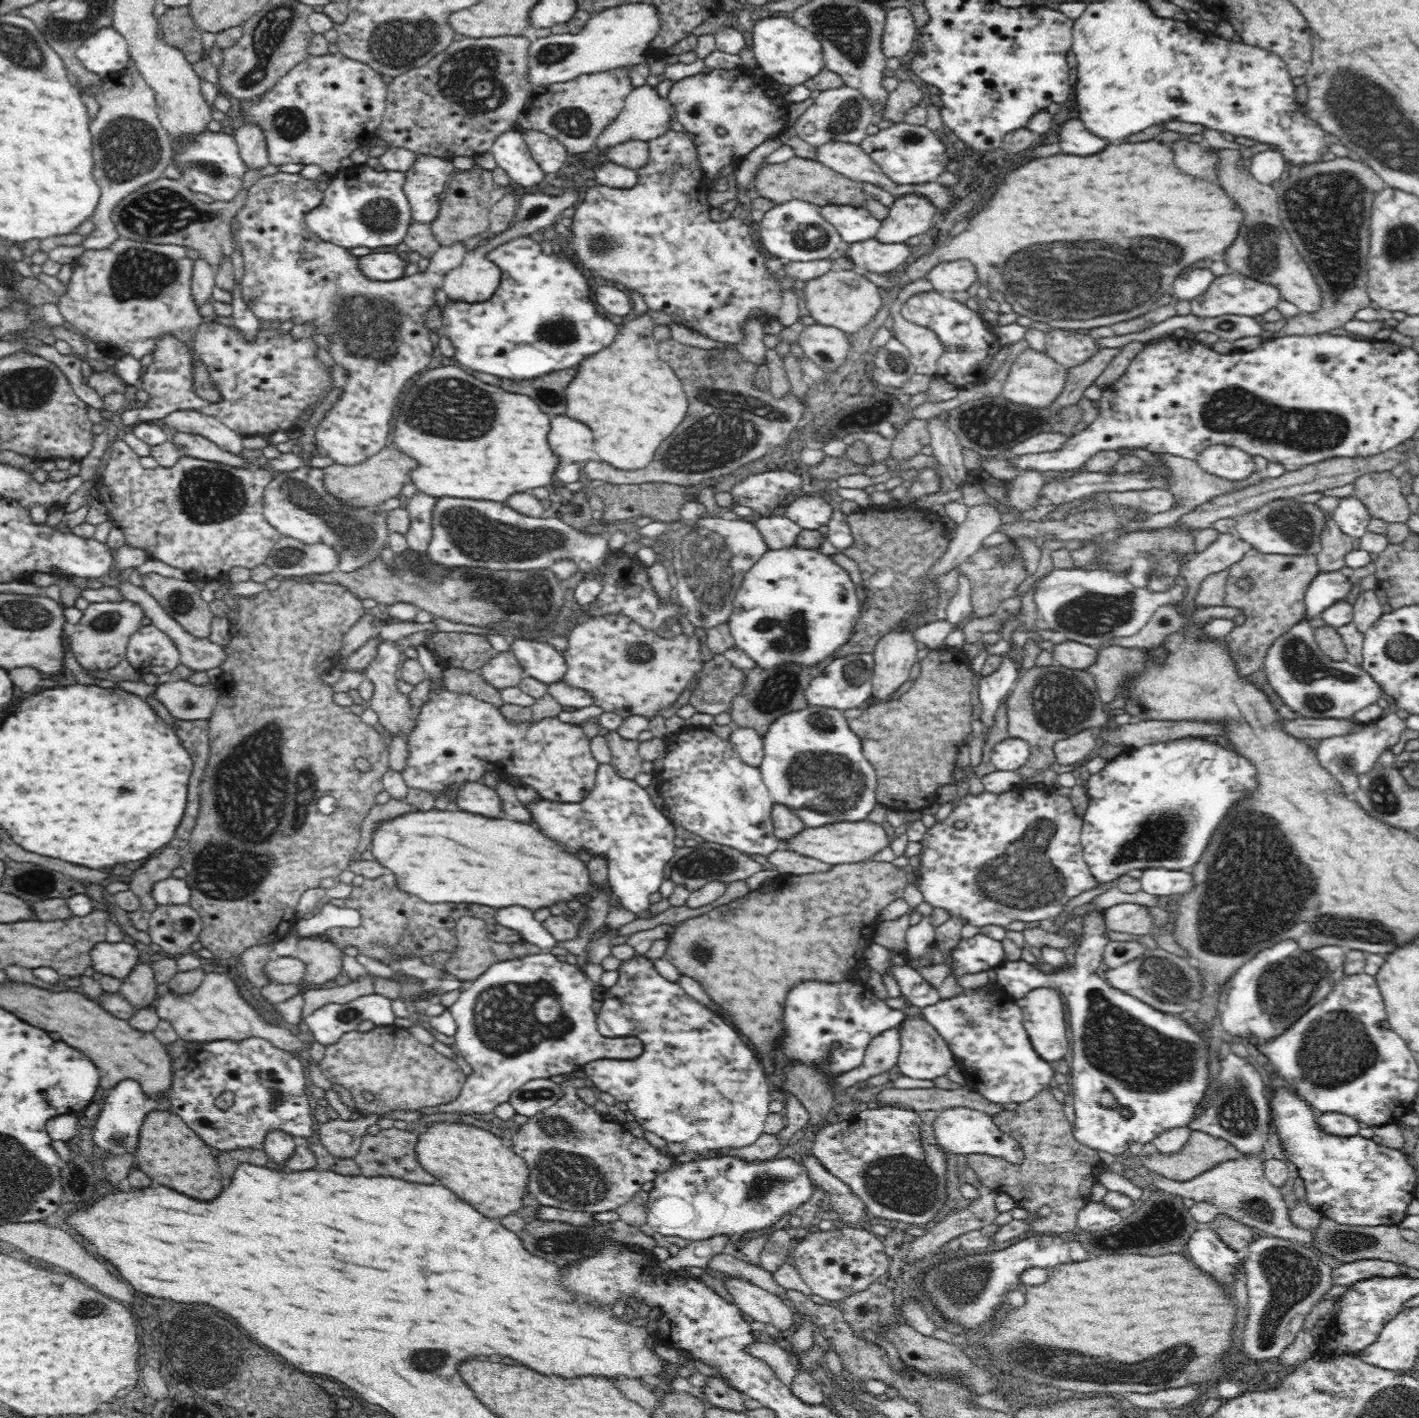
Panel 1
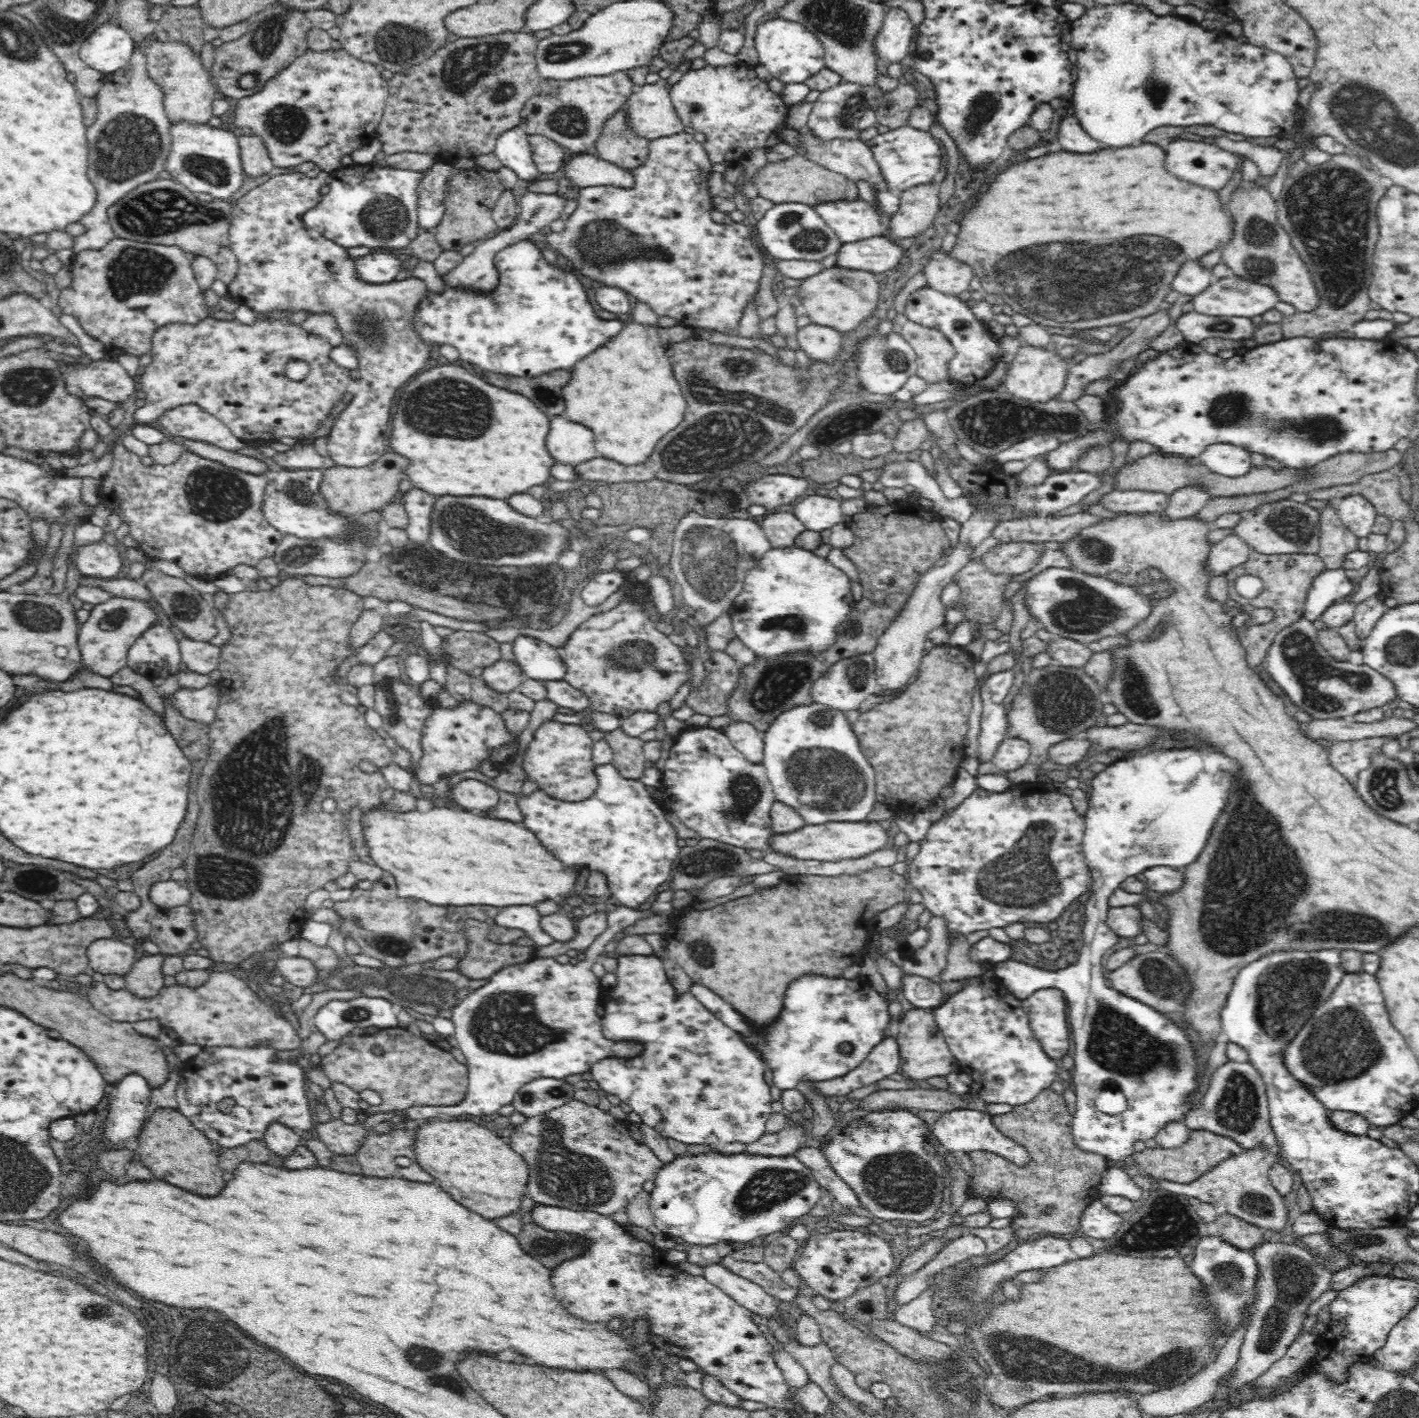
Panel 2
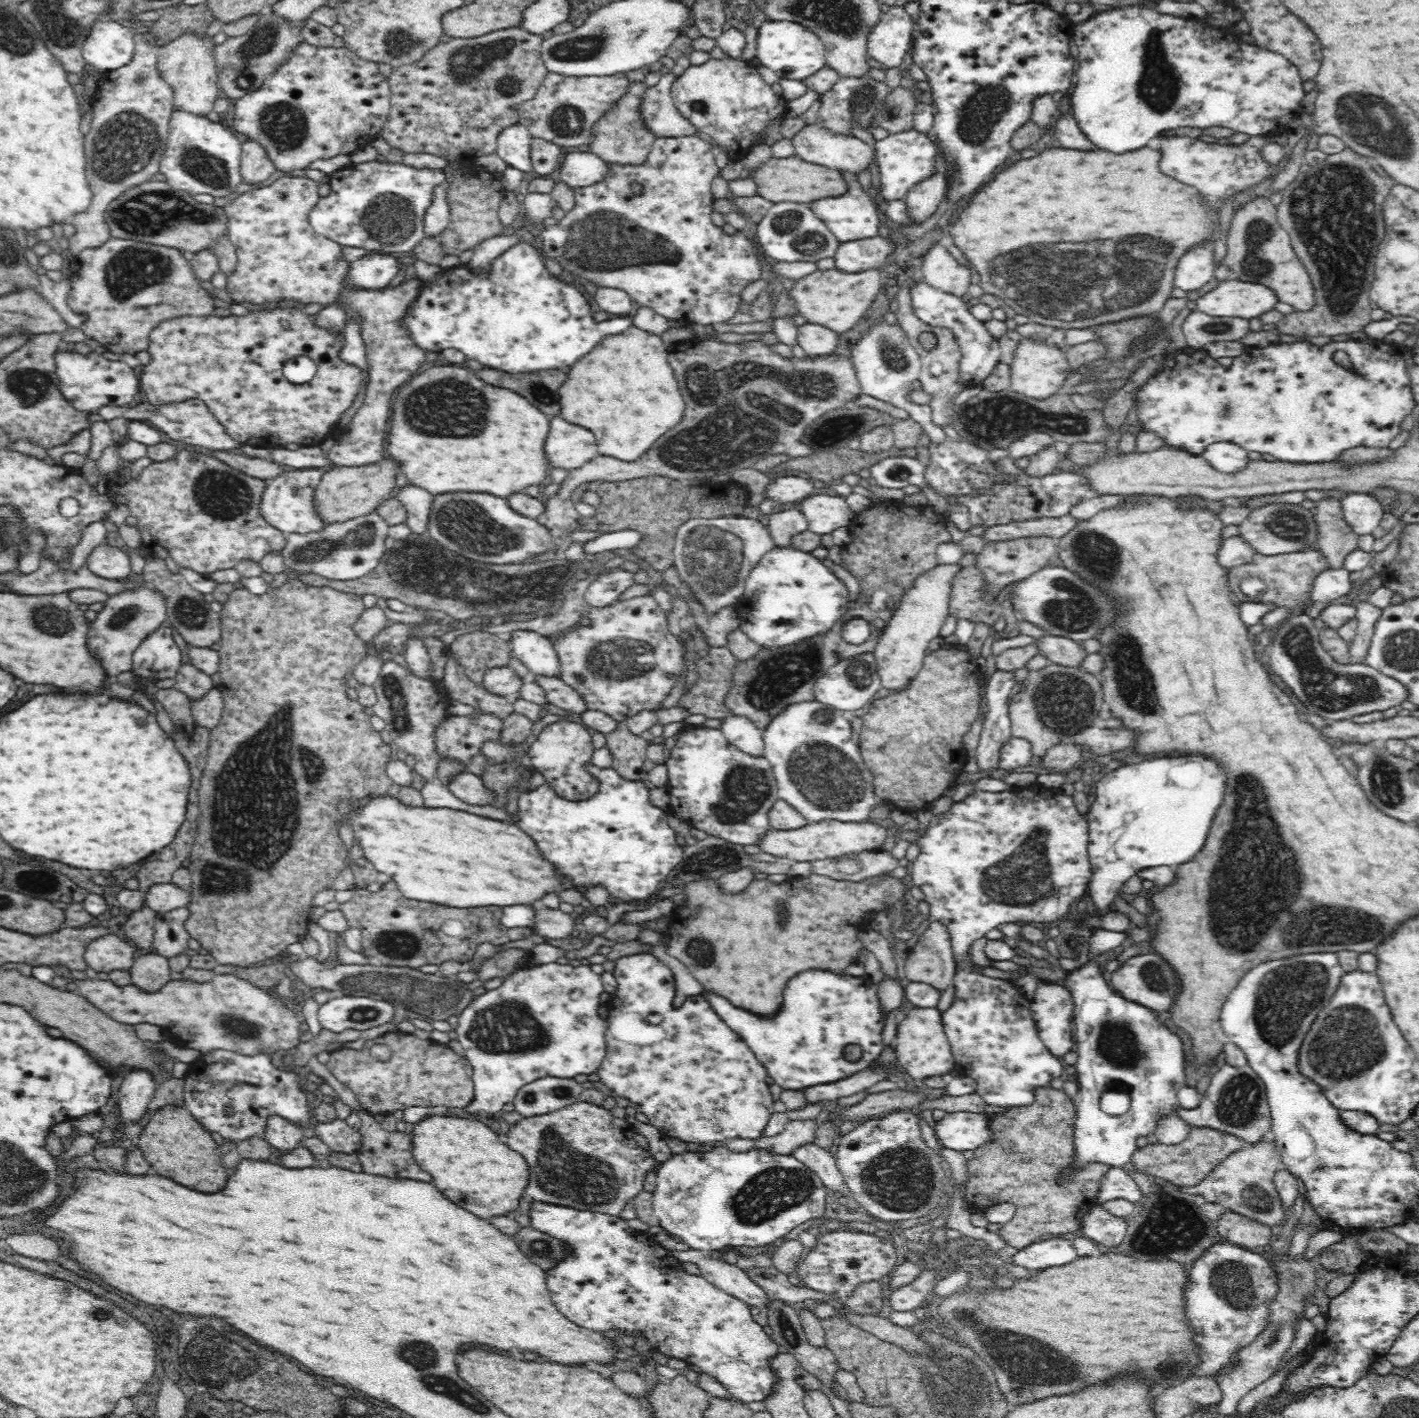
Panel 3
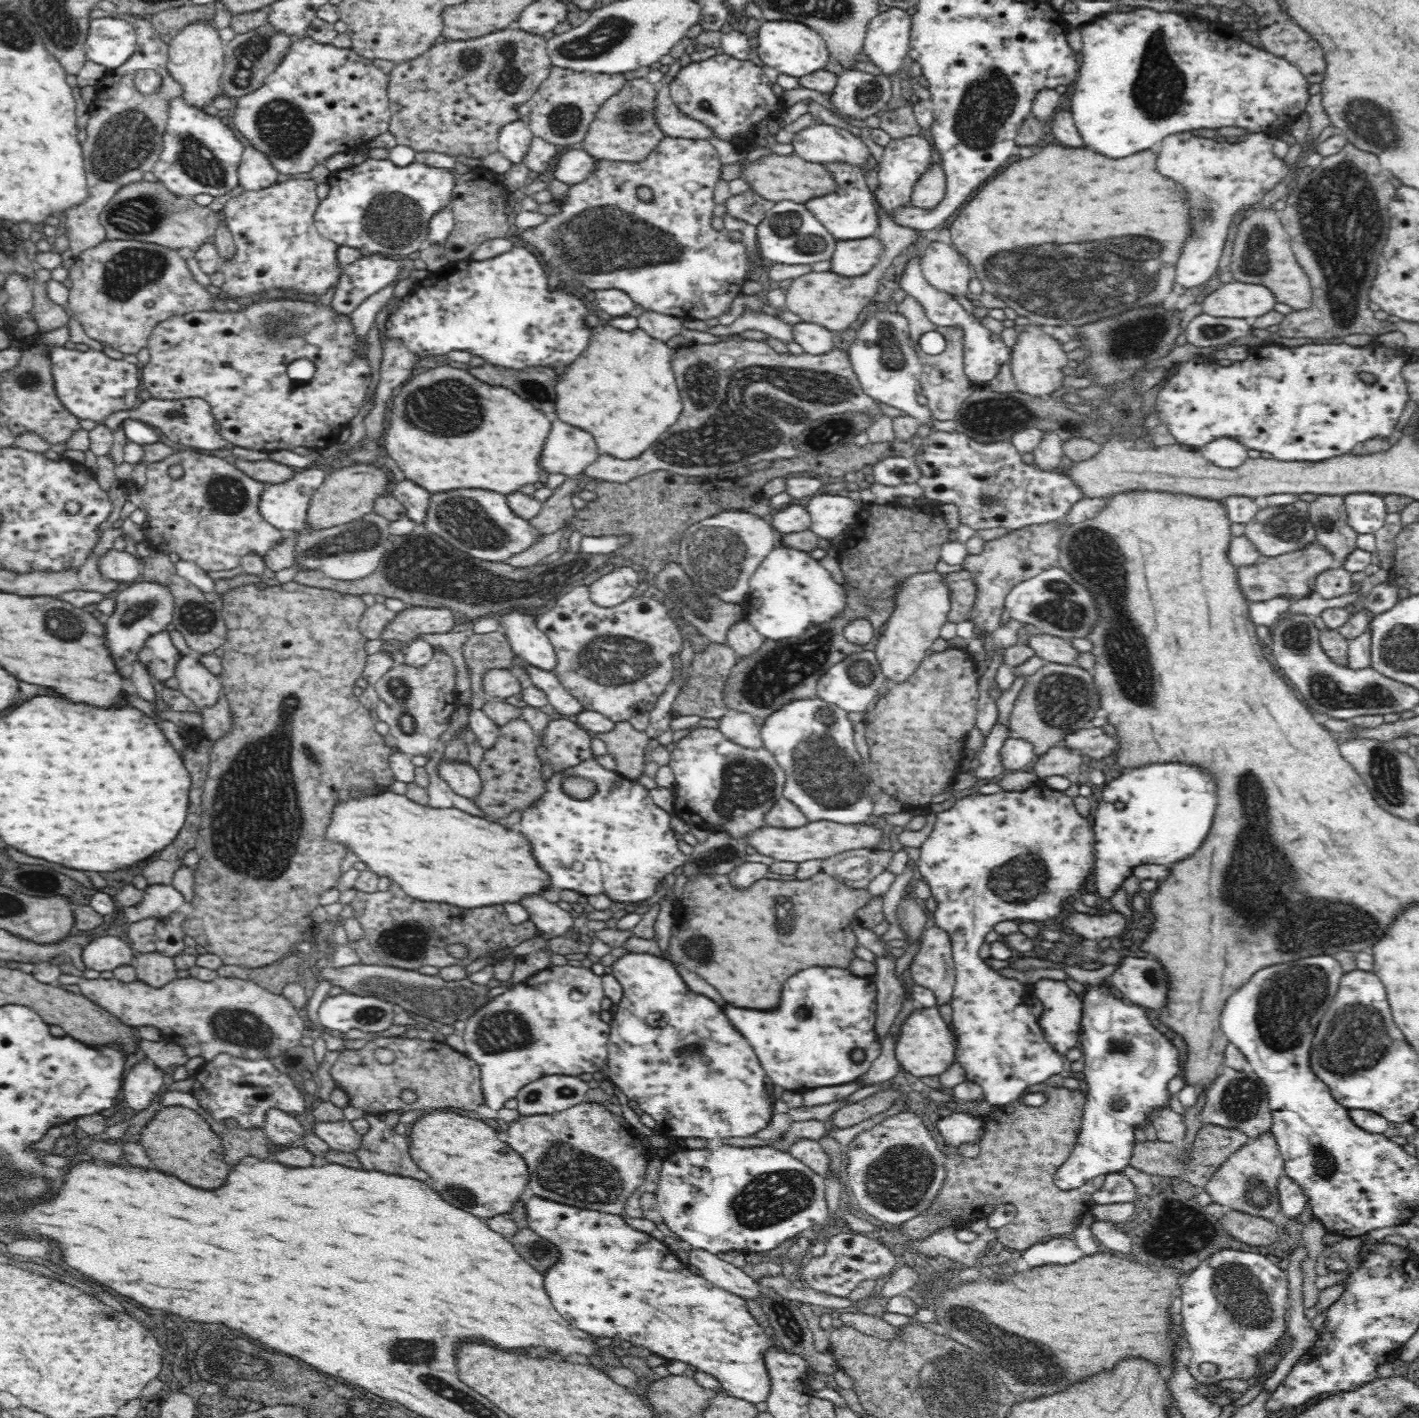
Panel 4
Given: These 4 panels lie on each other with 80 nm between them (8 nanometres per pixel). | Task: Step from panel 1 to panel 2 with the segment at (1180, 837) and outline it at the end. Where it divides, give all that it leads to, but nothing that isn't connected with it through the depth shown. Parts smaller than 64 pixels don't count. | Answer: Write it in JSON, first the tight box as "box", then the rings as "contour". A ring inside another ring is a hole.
{"box":[990,748,1242,1163],"contour":[[[1156,748],[1140,752],[1136,756],[1114,761],[1105,770],[1091,776],[1088,810],[1083,814],[1081,846],[1085,863],[1093,878],[1093,888],[1085,902],[1082,916],[1082,948],[1078,961],[1062,969],[1041,969],[1025,962],[1009,958],[990,967],[994,979],[1001,982],[1011,996],[1022,1001],[1041,989],[1062,991],[1068,1007],[1072,1042],[1074,1042],[1074,1067],[1069,1085],[1076,1094],[1076,1111],[1073,1114],[1072,1135],[1076,1145],[1083,1150],[1096,1152],[1117,1163],[1135,1153],[1135,1142],[1154,1139],[1166,1126],[1184,1123],[1186,1114],[1194,1110],[1194,1094],[1198,1084],[1198,1052],[1192,1040],[1176,1022],[1162,1012],[1146,1006],[1130,996],[1124,996],[1112,988],[1106,988],[1108,980],[1102,973],[1104,954],[1118,942],[1118,935],[1107,925],[1108,898],[1124,878],[1143,873],[1153,866],[1168,866],[1182,870],[1182,866],[1194,864],[1204,850],[1210,832],[1224,812],[1238,776],[1242,776],[1242,764],[1220,750],[1210,748]]]}

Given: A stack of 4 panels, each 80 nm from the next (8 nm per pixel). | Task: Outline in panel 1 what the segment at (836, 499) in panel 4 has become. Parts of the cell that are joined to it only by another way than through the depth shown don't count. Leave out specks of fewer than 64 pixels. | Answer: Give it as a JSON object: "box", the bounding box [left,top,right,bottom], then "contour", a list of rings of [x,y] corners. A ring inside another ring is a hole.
{"box":[784,496,830,530],"contour":[[[796,496],[786,506],[784,517],[798,524],[802,529],[817,530],[829,522],[830,505],[820,497]]]}

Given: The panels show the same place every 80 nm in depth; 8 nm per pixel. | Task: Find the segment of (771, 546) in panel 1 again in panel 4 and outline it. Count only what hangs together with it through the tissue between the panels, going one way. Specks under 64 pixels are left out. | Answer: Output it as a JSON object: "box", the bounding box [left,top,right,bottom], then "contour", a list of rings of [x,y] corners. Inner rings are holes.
{"box":[770,505,811,545],"contour":[[[790,505],[775,513],[770,525],[778,535],[779,545],[783,545],[783,539],[789,537],[790,534],[800,533],[811,528],[810,516],[802,505]]]}

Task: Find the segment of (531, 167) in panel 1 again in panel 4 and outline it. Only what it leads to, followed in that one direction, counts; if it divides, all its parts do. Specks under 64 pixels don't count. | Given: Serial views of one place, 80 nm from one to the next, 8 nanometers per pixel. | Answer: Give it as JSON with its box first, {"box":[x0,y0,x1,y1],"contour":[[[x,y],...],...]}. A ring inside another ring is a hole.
{"box":[497,119,533,164],"contour":[[[518,119],[500,129],[497,138],[498,151],[512,164],[522,164],[525,162],[533,137],[526,123]]]}

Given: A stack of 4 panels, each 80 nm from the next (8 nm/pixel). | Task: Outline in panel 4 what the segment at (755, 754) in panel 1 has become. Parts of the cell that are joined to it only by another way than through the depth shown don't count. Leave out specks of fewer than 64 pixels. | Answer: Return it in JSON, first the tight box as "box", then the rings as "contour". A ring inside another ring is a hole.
{"box":[718,711,764,750],"contour":[[[735,711],[718,721],[718,728],[730,742],[748,750],[758,750],[764,747],[761,727],[754,723],[754,719],[750,715]]]}

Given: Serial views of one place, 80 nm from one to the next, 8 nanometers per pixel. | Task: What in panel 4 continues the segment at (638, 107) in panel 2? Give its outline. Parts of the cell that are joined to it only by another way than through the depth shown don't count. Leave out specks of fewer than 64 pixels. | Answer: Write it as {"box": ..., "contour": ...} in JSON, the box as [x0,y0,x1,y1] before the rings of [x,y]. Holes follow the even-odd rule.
{"box":[653,59,710,139],"contour":[[[676,59],[669,66],[662,81],[654,90],[653,118],[658,129],[666,137],[686,137],[706,139],[710,137],[710,129],[706,129],[702,123],[686,117],[674,103],[670,92],[670,84],[681,70],[680,59]]]}

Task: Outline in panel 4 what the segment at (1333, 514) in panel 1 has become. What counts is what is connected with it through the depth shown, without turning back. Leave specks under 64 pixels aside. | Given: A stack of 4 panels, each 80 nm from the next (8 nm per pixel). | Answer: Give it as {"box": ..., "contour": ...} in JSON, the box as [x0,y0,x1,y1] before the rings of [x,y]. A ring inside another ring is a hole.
{"box":[1343,493,1387,534],"contour":[[[1356,493],[1343,496],[1348,525],[1360,534],[1373,534],[1385,522],[1387,506],[1383,495]]]}

